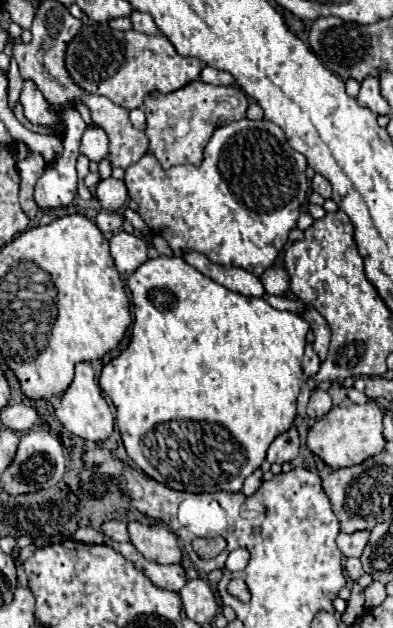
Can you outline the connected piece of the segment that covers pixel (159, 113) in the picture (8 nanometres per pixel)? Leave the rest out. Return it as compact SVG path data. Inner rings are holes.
M194 80L168 94L152 92L144 100L148 120L146 136L150 140L148 150L156 154L162 168L172 168L176 164L200 164L202 150L208 144L214 128L244 118L246 108L248 98L238 86L212 86L202 80Z

